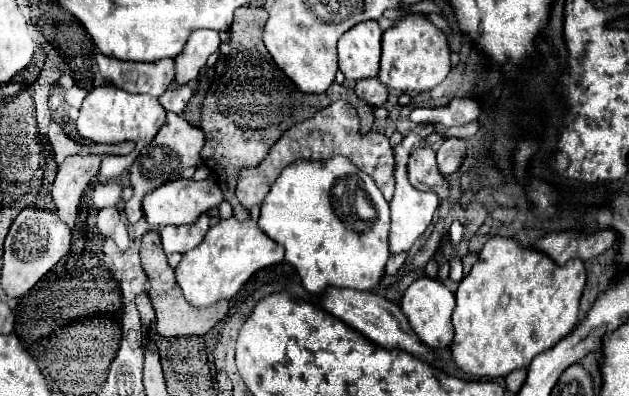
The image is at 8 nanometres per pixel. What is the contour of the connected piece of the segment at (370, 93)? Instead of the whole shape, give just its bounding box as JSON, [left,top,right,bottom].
[355,78,387,106]

